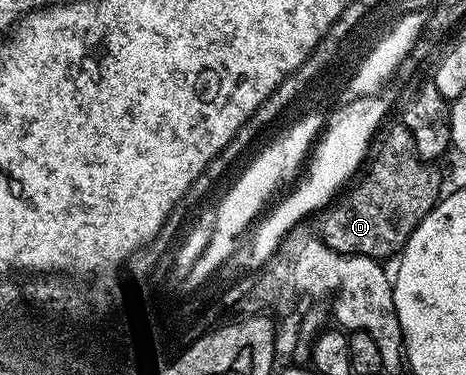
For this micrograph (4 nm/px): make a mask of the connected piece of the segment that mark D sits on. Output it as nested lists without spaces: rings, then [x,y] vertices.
[[[391,122],[383,123],[380,128],[373,135],[373,140],[370,142],[370,146],[366,152],[365,160],[362,162],[361,167],[358,169],[357,173],[350,177],[348,184],[349,187],[354,187],[355,192],[341,193],[340,199],[337,202],[331,203],[329,207],[325,209],[324,214],[326,217],[322,220],[322,232],[320,232],[320,239],[327,244],[332,250],[336,250],[340,254],[345,256],[373,256],[375,258],[383,258],[382,256],[390,256],[393,254],[401,253],[403,246],[406,244],[406,239],[412,234],[412,230],[416,230],[416,226],[424,219],[424,217],[433,210],[434,205],[438,203],[440,197],[443,195],[442,192],[442,182],[444,186],[444,176],[437,172],[435,165],[433,163],[422,160],[418,156],[418,152],[414,148],[414,143],[412,142],[412,134],[408,134],[405,124],[401,122],[395,122],[395,124],[390,124]]]

